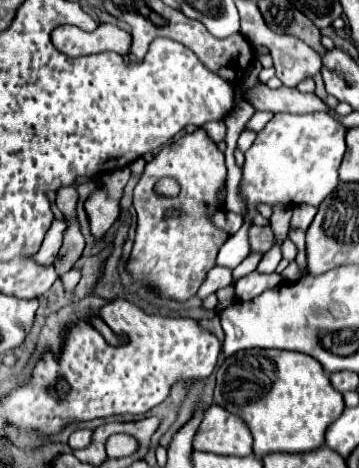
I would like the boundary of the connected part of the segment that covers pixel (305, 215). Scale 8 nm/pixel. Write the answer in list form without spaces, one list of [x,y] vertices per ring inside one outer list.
[[[296,205],[294,207],[294,227],[308,229],[314,215],[316,215],[316,207],[312,207],[312,205]]]

